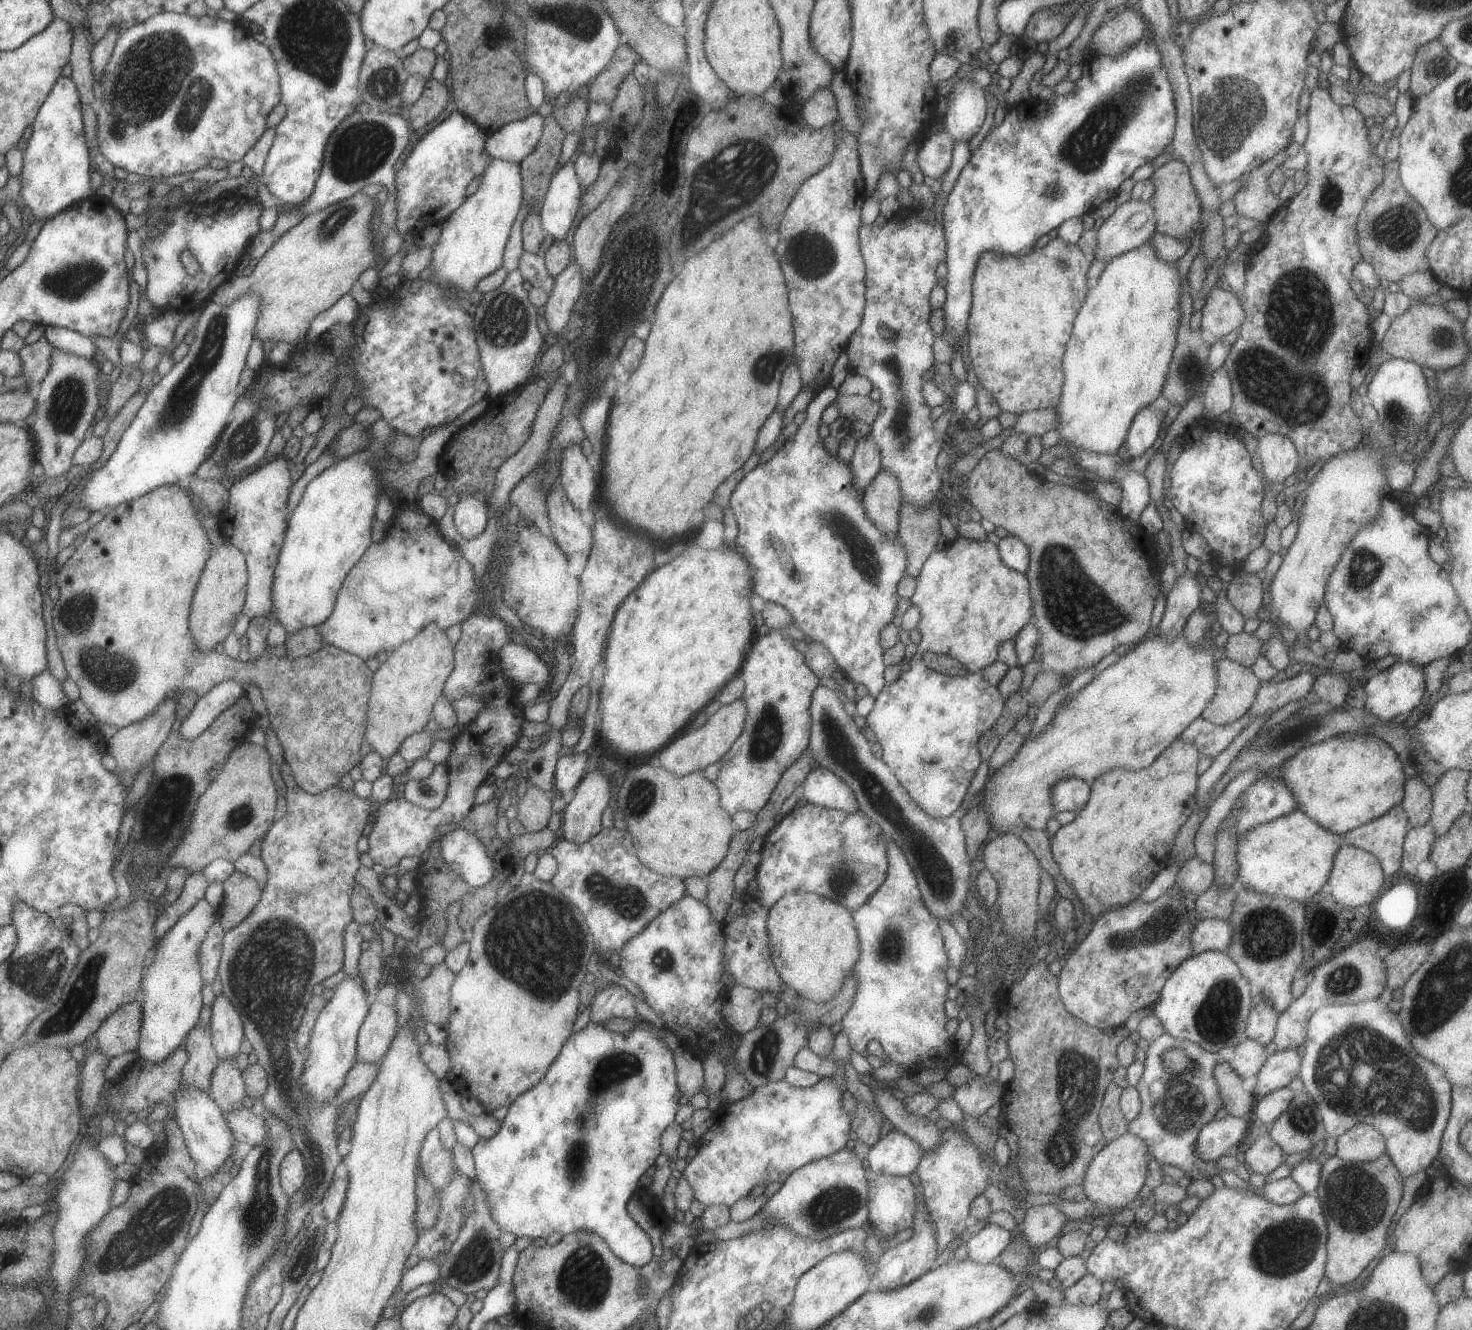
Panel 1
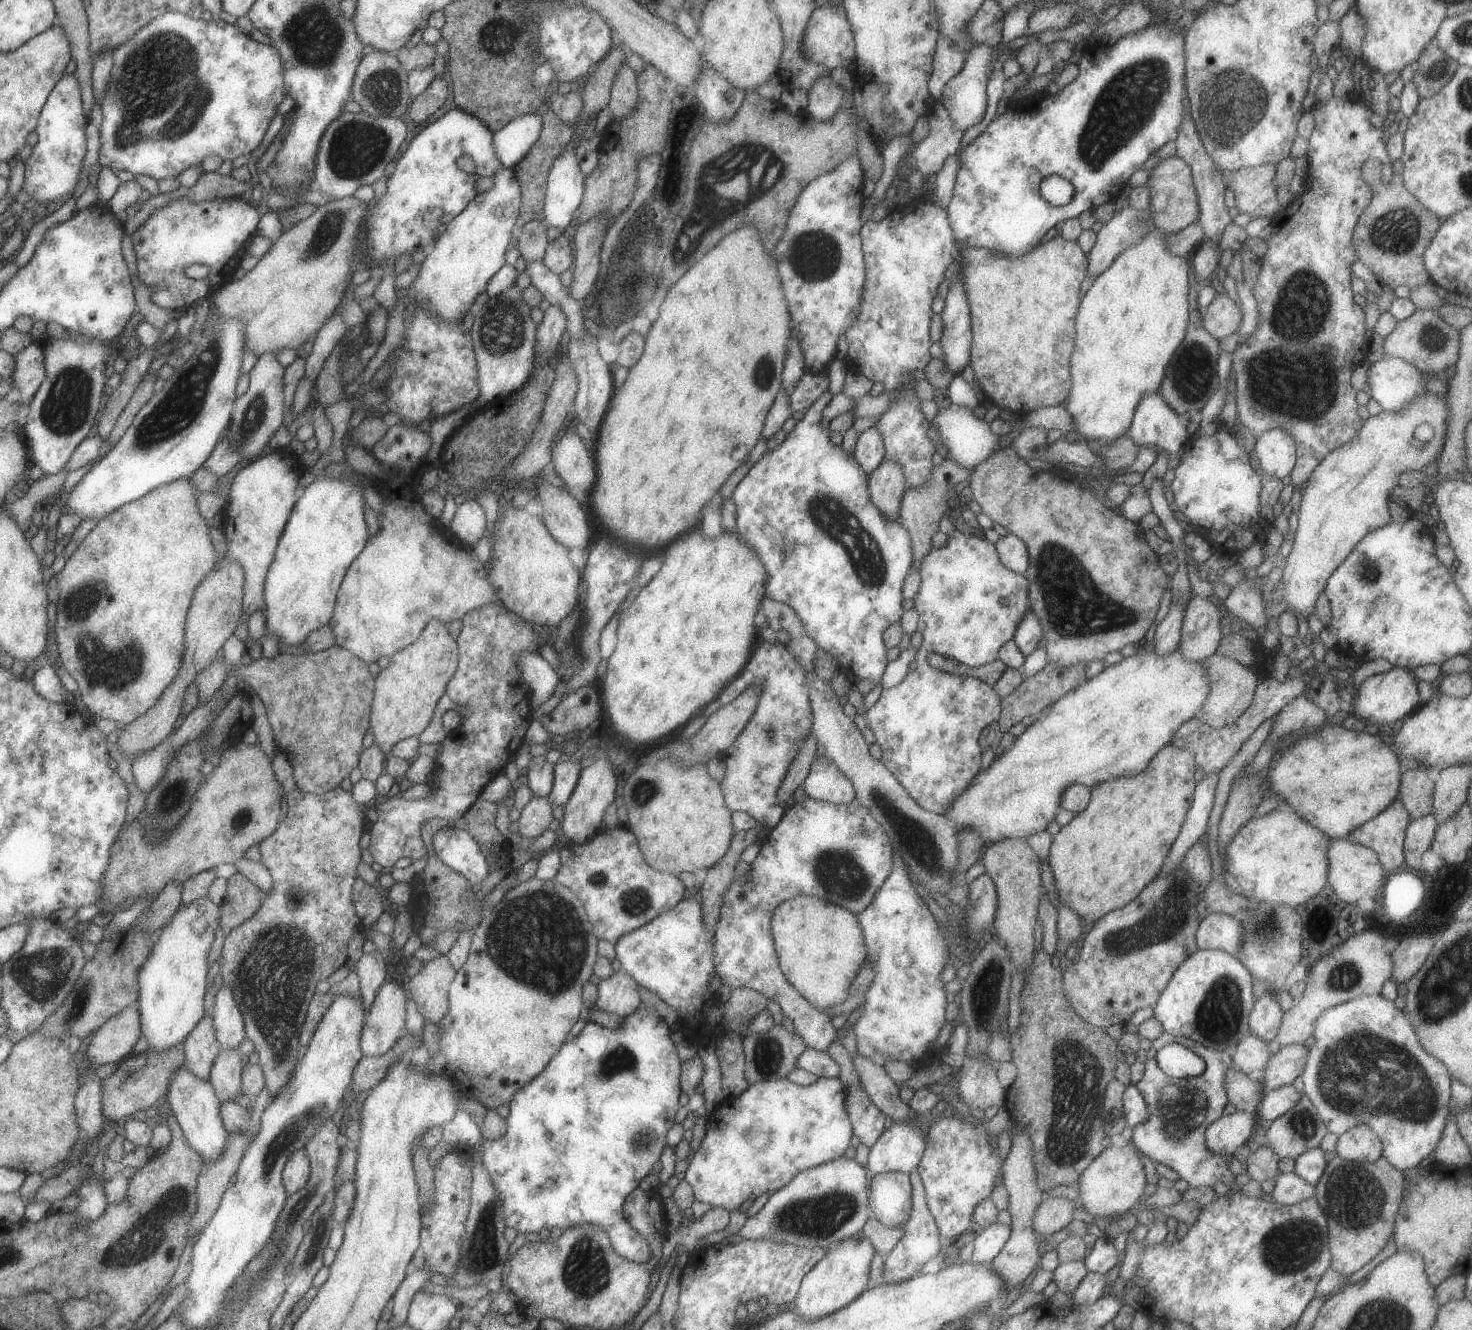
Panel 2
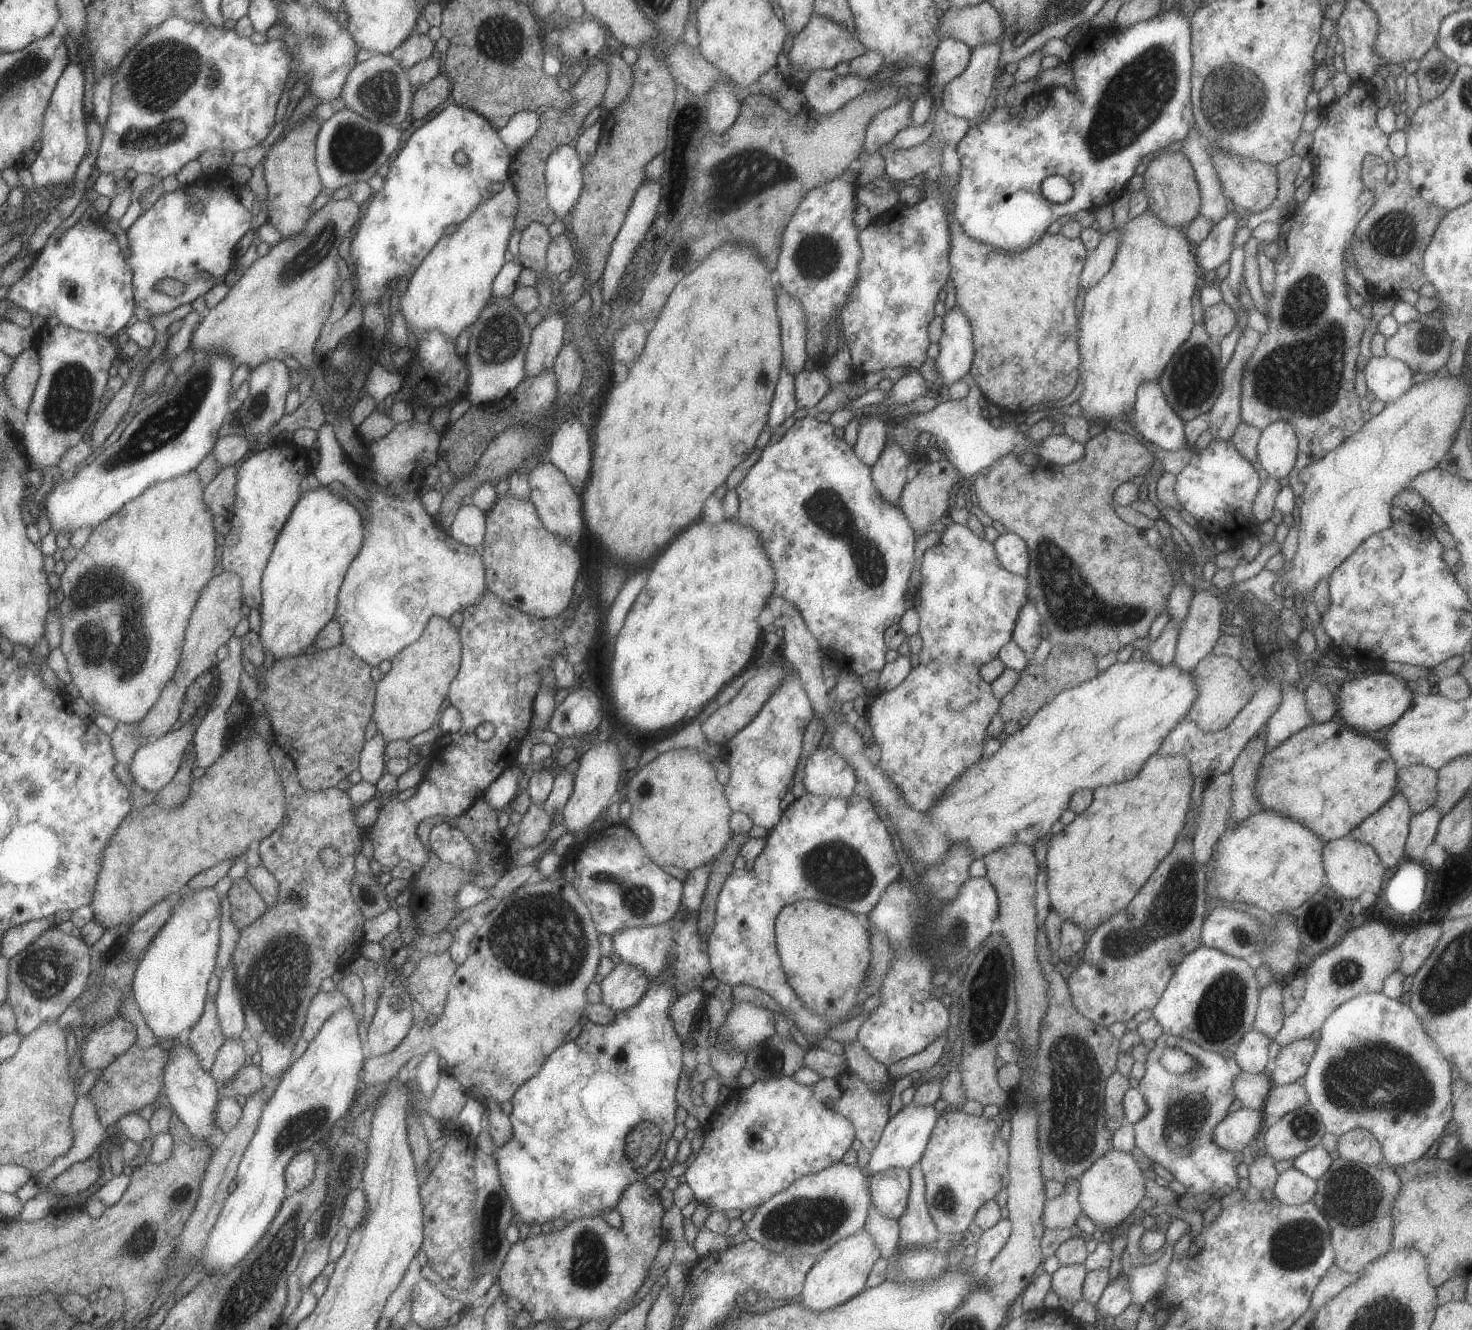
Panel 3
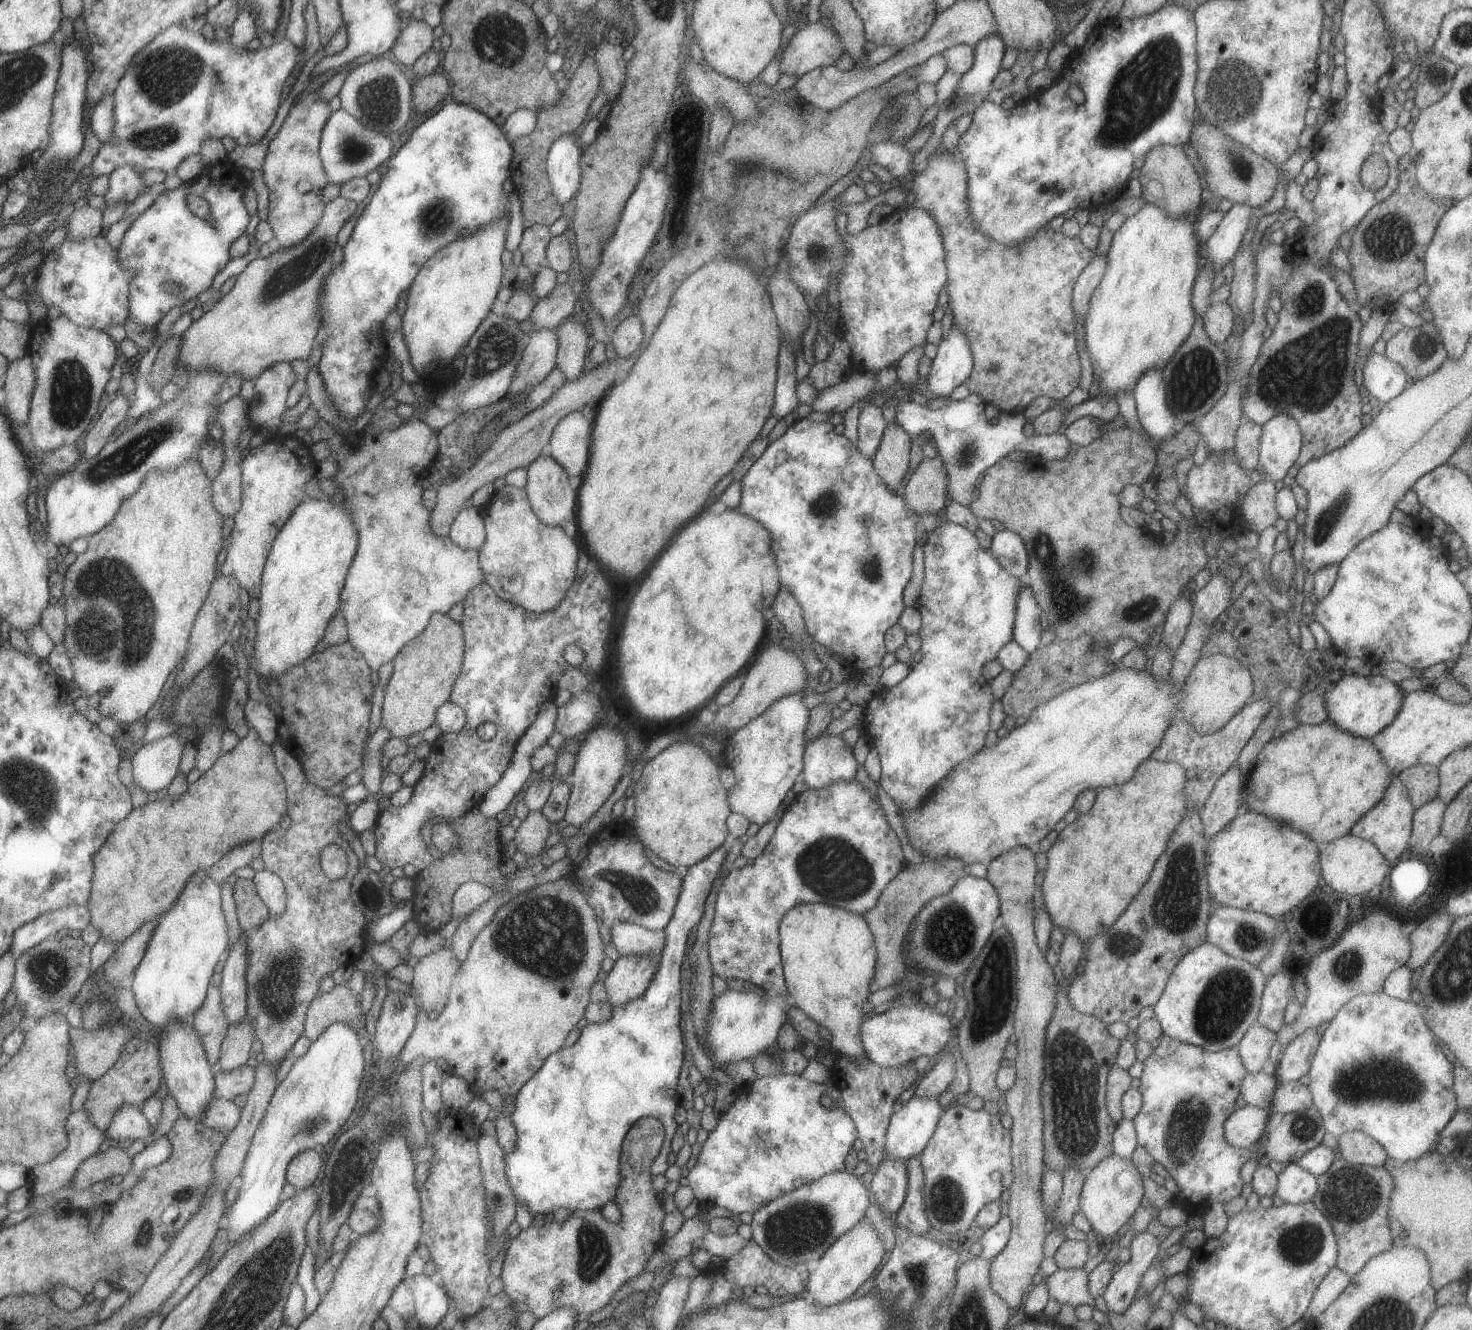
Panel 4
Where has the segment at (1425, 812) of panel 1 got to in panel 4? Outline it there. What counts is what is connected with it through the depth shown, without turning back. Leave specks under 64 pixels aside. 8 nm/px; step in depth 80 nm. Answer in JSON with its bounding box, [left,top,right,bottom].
[1398,765,1439,809]

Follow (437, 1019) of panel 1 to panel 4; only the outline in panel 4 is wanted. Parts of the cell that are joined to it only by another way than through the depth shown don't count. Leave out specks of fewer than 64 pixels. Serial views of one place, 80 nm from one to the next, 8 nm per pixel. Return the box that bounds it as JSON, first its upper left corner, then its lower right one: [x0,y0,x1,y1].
[412,946,461,1013]

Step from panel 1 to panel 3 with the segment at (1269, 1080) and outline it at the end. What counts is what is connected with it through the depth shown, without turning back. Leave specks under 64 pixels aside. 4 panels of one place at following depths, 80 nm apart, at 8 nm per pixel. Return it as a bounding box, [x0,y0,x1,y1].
[1267,1037,1317,1086]

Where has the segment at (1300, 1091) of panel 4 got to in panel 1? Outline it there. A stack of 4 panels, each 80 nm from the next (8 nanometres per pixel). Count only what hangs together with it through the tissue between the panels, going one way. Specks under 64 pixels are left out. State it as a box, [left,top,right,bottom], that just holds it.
[1252,1087,1295,1129]

